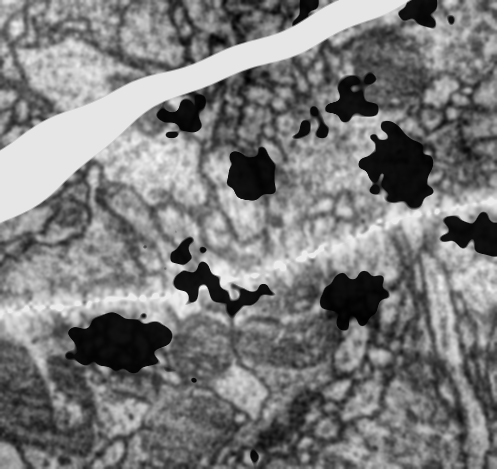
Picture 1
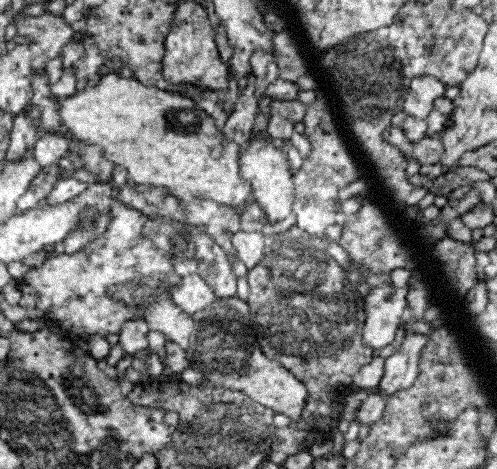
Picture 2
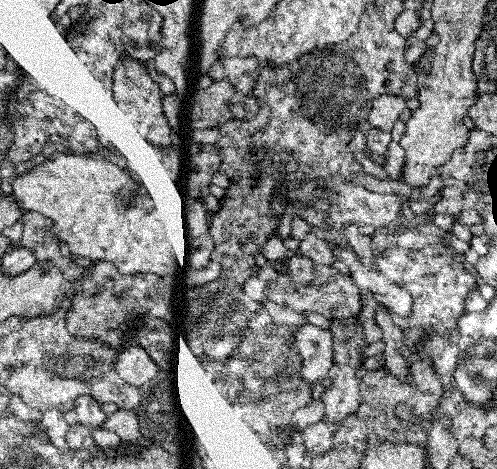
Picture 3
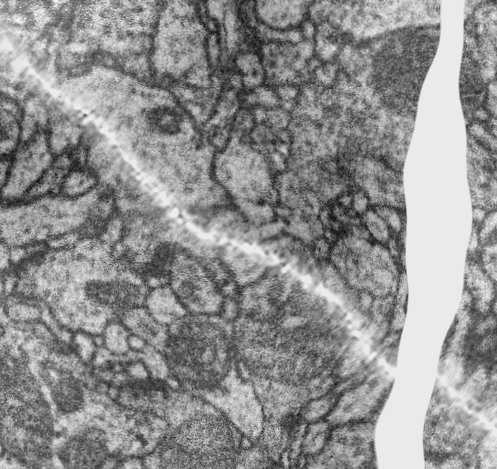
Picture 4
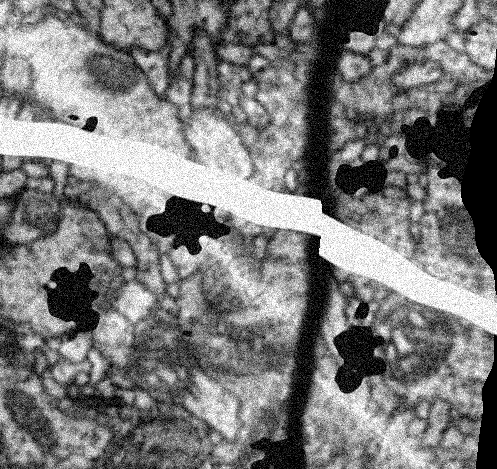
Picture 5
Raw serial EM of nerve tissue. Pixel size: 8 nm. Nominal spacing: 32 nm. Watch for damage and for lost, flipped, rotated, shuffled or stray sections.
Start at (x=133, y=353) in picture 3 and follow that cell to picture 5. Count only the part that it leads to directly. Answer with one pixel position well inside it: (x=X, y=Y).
(x=136, y=303)

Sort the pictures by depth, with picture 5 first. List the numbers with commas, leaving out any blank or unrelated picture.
5, 1, 2, 4, 3

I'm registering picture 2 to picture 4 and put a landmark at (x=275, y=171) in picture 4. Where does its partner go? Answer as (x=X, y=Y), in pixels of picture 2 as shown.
(x=292, y=165)

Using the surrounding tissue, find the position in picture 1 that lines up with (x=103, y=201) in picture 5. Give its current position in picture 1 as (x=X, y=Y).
(x=128, y=202)

